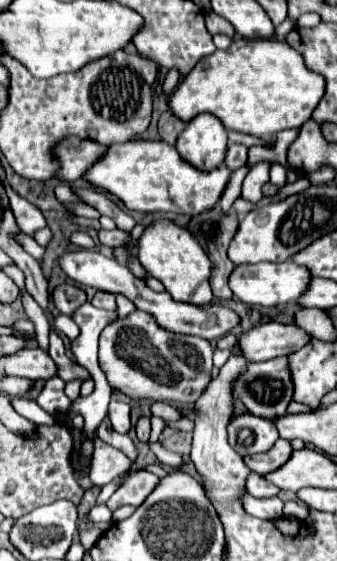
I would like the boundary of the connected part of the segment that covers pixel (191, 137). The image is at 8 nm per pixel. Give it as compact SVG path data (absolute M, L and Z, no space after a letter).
M201 113L179 133L175 147L185 161L193 163L193 167L205 167L205 171L211 171L225 159L227 131L215 115Z

